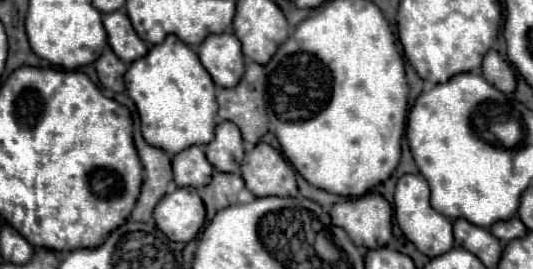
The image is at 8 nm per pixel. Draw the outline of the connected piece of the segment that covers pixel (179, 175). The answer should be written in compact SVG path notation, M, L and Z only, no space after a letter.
M191 146L173 158L173 174L177 186L207 186L213 176L213 166L199 146Z

